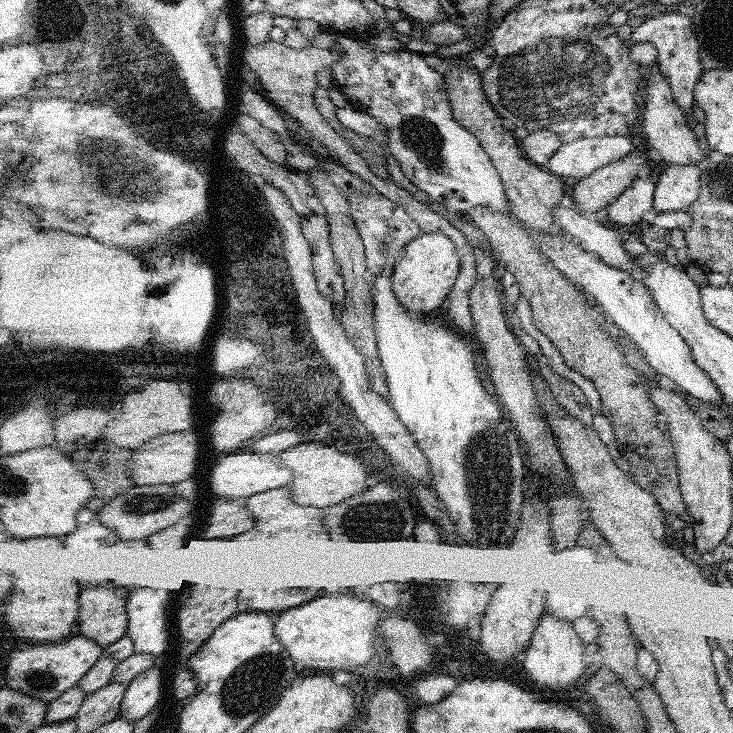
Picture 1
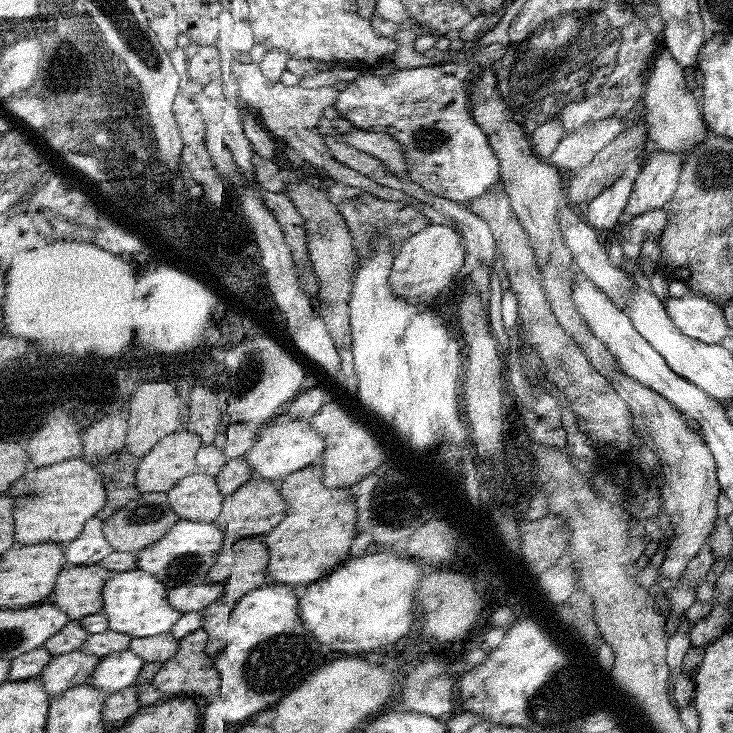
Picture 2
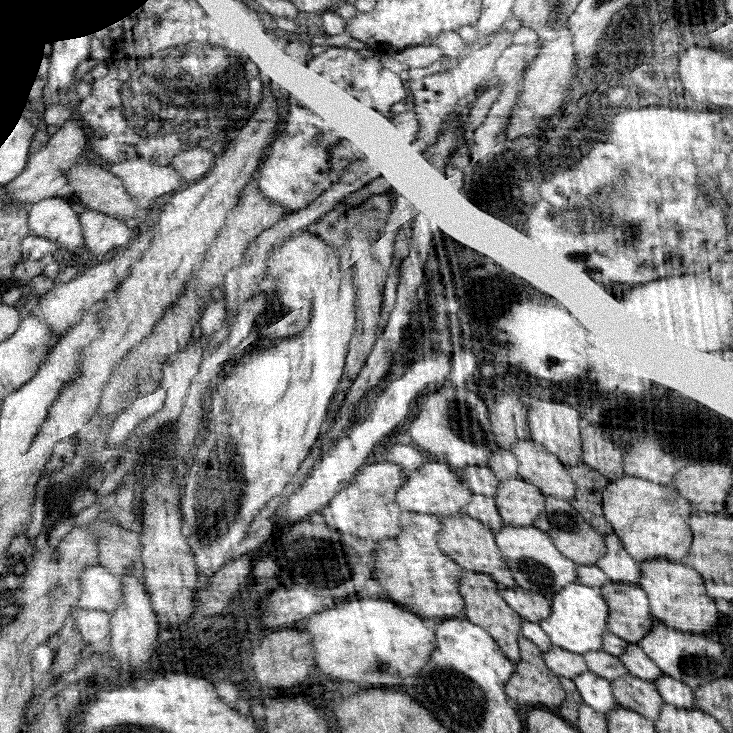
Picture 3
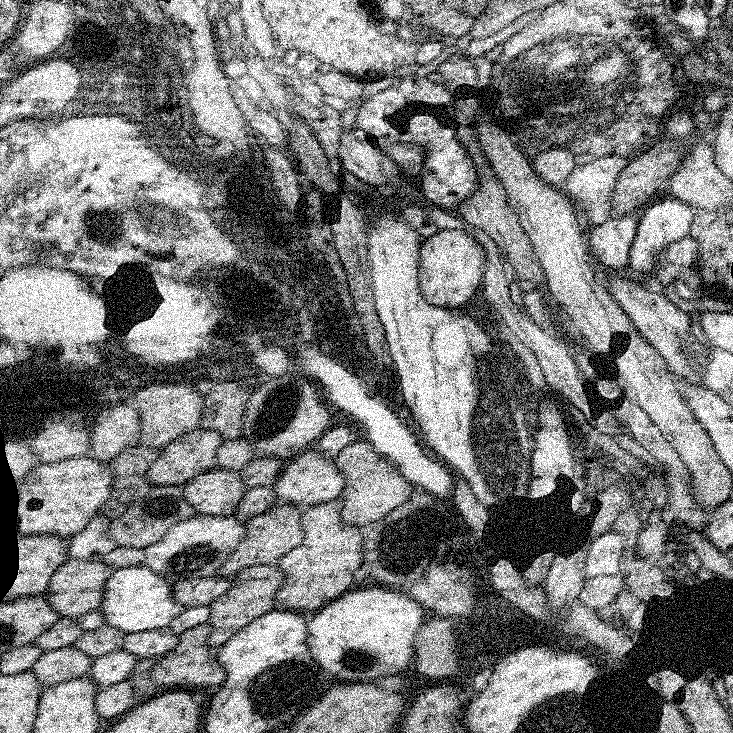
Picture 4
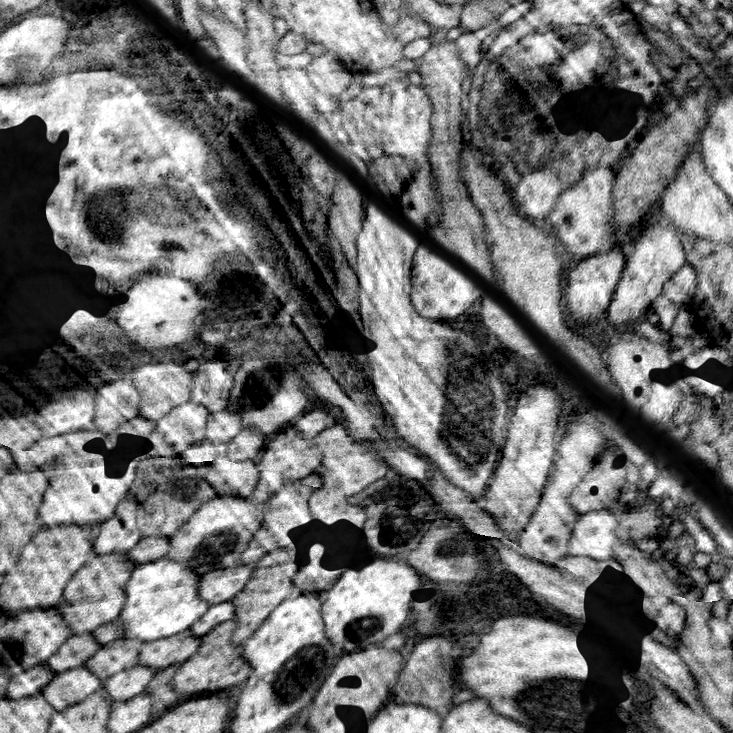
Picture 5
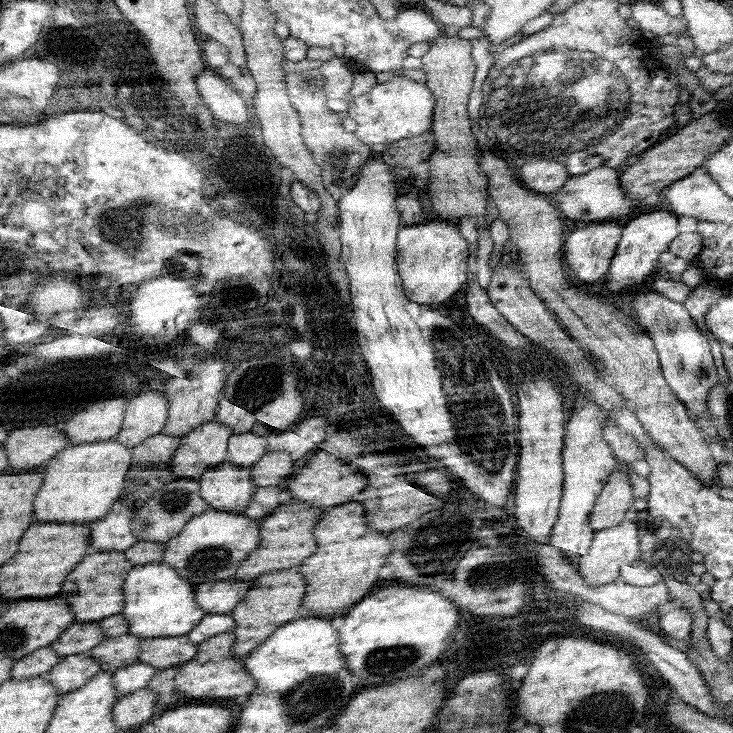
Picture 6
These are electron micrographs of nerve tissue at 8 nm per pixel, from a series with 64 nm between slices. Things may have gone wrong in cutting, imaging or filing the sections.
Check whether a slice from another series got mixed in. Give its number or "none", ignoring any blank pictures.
none

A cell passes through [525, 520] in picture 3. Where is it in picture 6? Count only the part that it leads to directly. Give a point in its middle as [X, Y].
[228, 488]

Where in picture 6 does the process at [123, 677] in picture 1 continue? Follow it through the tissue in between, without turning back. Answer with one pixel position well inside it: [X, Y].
[120, 651]

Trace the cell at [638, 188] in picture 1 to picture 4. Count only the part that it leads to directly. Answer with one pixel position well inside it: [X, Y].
[611, 242]

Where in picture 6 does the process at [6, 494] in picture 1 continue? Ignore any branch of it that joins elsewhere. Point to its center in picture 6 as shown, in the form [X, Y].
[83, 483]

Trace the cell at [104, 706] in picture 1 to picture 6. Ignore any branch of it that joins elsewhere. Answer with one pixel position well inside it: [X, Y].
[71, 673]

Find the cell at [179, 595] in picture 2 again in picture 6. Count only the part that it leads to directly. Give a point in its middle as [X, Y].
[218, 598]

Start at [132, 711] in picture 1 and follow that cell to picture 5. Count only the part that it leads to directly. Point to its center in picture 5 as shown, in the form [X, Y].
[130, 684]

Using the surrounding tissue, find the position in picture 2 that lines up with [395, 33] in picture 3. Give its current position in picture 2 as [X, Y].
[344, 49]

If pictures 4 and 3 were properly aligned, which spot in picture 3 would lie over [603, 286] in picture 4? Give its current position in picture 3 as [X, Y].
[115, 281]

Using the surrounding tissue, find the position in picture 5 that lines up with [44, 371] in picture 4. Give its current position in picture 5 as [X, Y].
[47, 358]

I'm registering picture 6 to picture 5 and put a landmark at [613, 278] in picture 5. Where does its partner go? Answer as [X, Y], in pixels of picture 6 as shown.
[614, 238]

